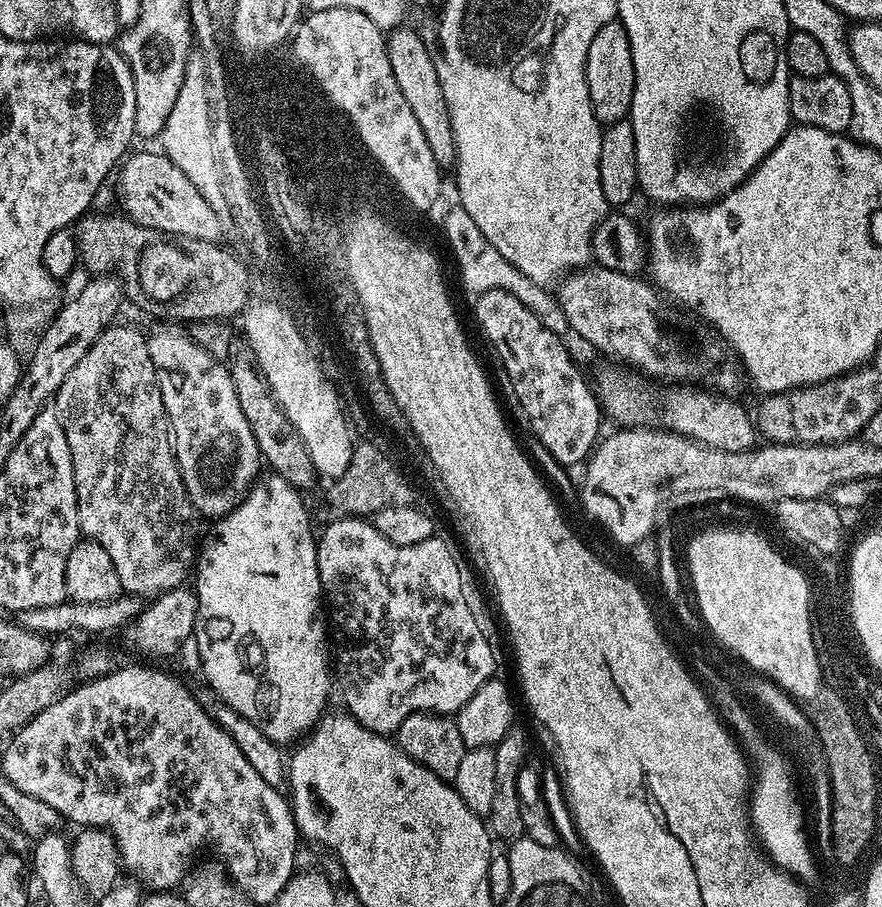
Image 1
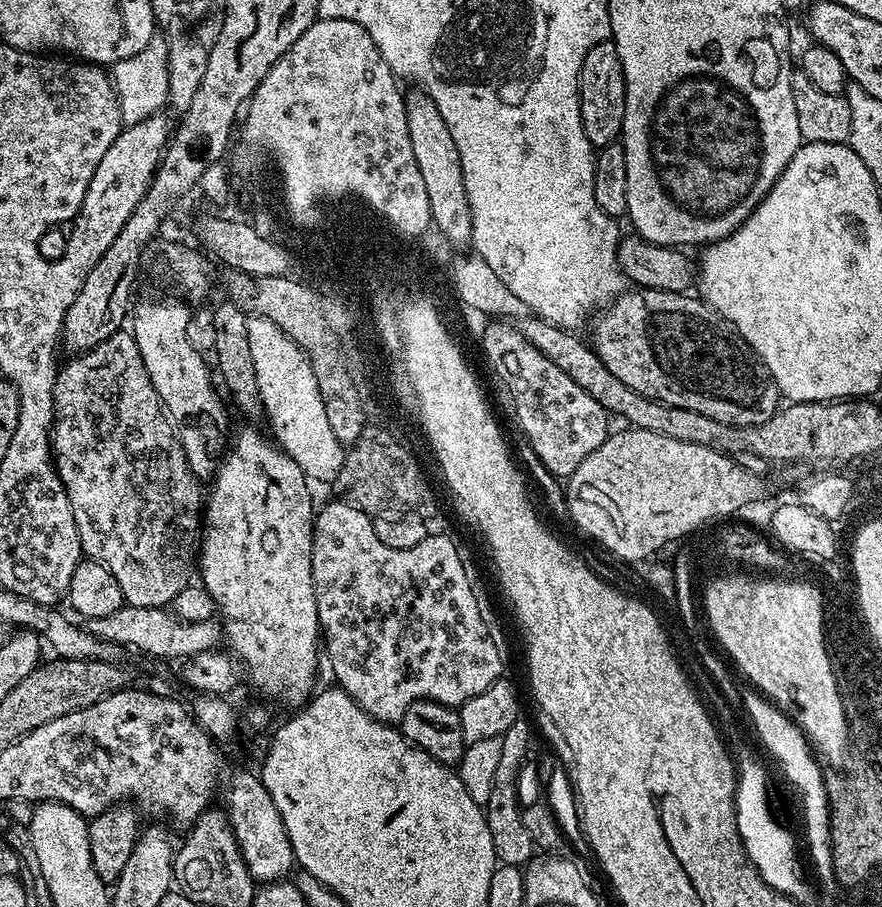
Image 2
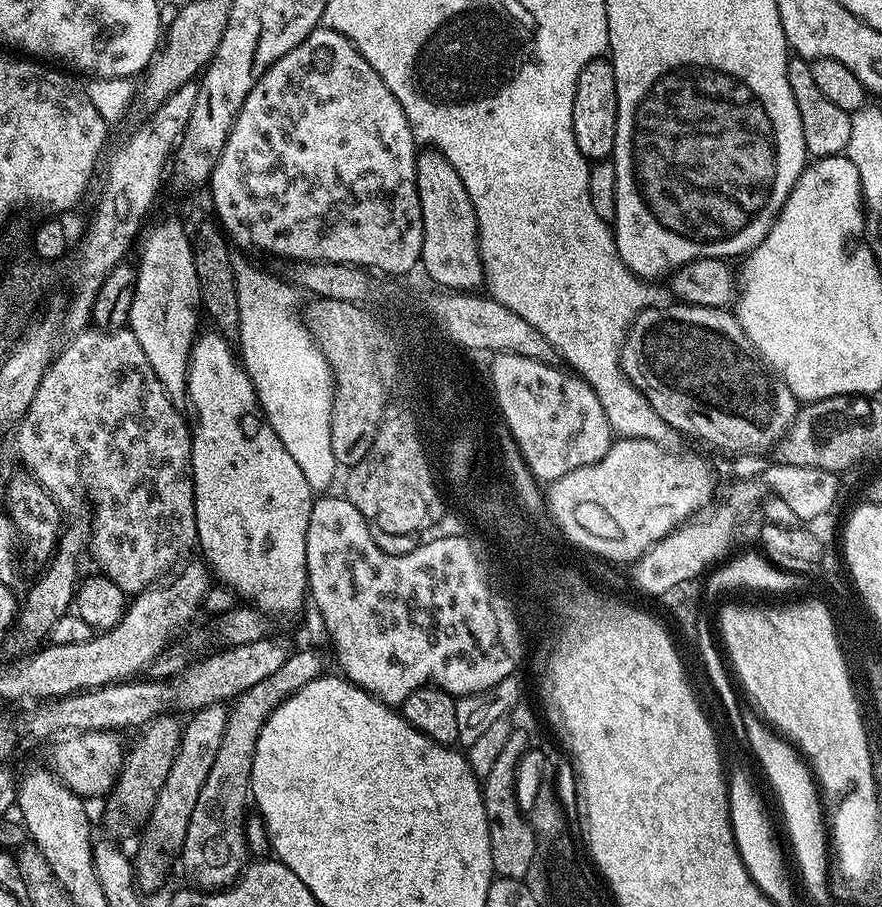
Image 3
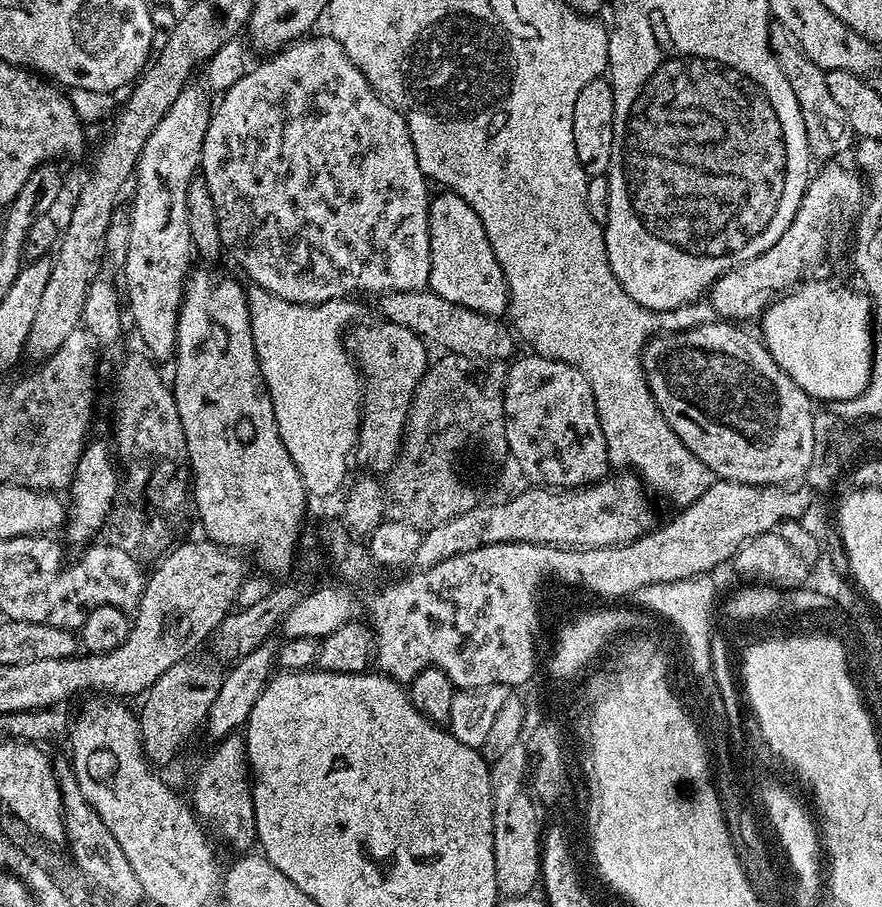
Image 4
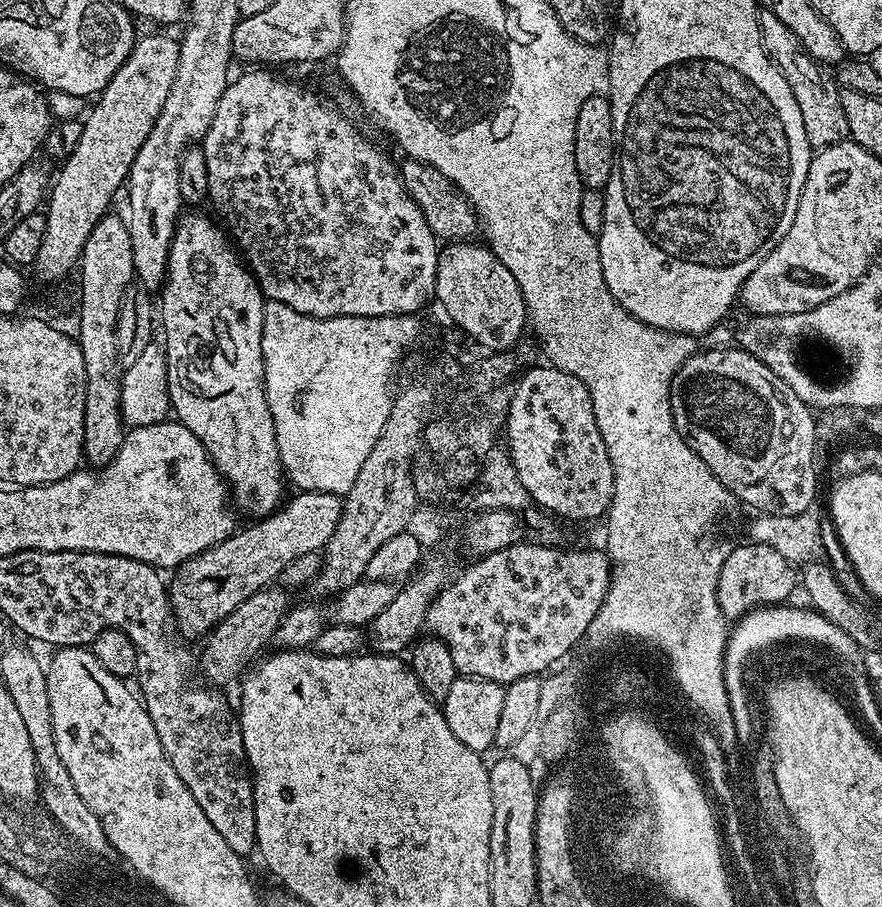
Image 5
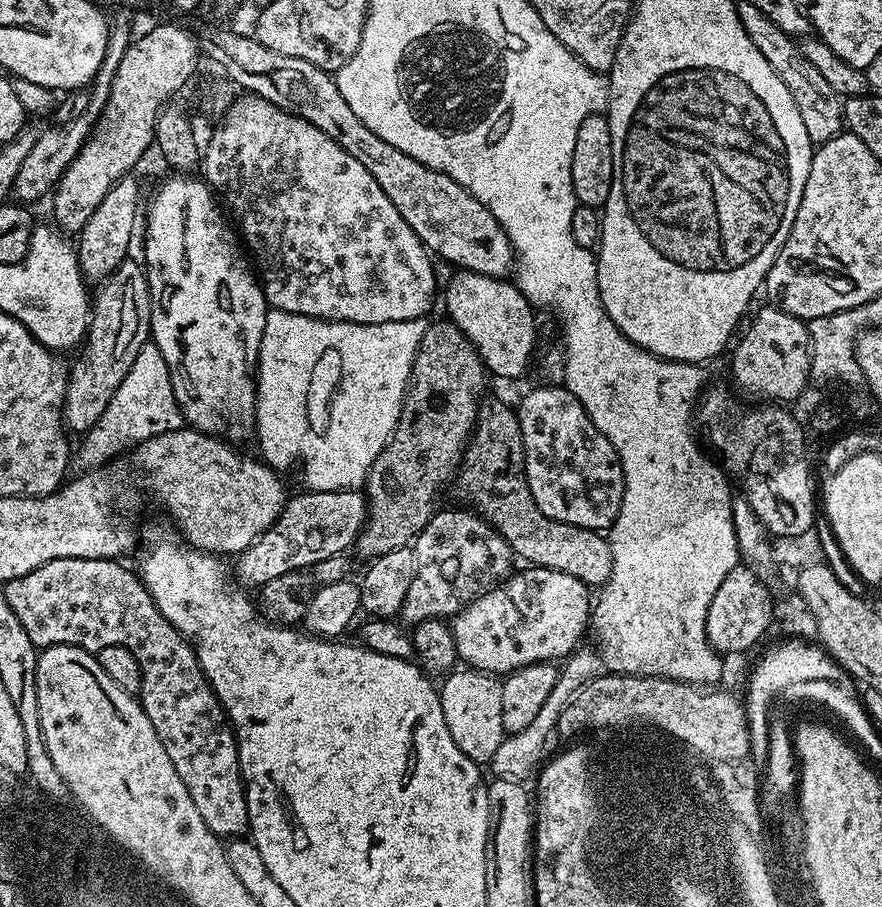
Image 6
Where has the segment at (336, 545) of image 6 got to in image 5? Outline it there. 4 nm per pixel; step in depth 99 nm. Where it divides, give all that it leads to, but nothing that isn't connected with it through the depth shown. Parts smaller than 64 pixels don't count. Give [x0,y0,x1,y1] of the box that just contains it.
[166,491,344,637]

